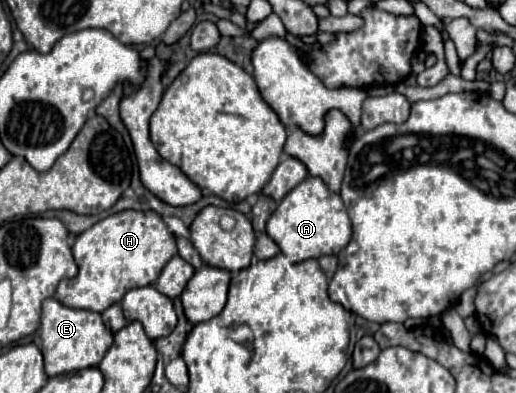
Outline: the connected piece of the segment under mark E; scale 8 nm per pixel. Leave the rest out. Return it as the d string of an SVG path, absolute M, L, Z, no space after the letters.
M50 297L42 303L40 339L42 339L44 371L48 377L56 377L86 367L98 367L100 361L104 359L104 353L112 347L114 335L104 325L100 313L86 311L86 309L72 309Z

